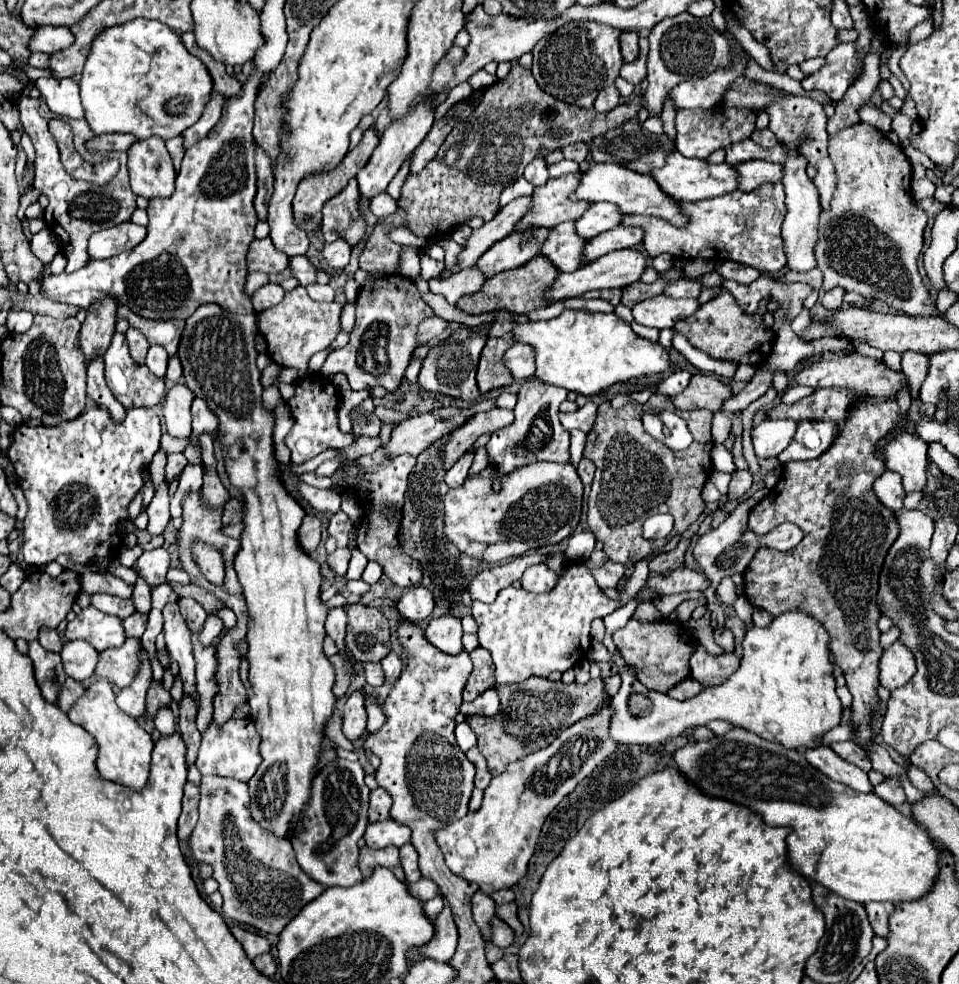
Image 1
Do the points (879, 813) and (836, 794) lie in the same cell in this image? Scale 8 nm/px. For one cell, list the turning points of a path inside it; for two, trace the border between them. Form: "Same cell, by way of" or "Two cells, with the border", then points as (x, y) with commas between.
Same cell, by way of (857, 804)

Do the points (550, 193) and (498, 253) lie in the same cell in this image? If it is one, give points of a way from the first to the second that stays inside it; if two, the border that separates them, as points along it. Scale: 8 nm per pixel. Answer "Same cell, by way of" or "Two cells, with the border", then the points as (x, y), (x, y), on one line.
Two cells, with the border (514, 232), (523, 233), (524, 231), (527, 231), (529, 228), (532, 227), (550, 229)

